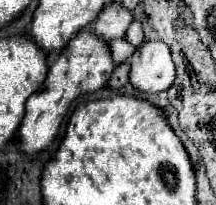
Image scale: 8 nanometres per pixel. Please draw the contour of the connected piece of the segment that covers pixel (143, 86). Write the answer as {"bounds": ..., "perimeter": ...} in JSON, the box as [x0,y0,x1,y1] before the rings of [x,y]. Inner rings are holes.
{"bounds":[130,41,176,93],"perimeter":[[[146,41],[130,57],[130,83],[144,93],[166,91],[176,79],[174,61],[166,43]]]}

